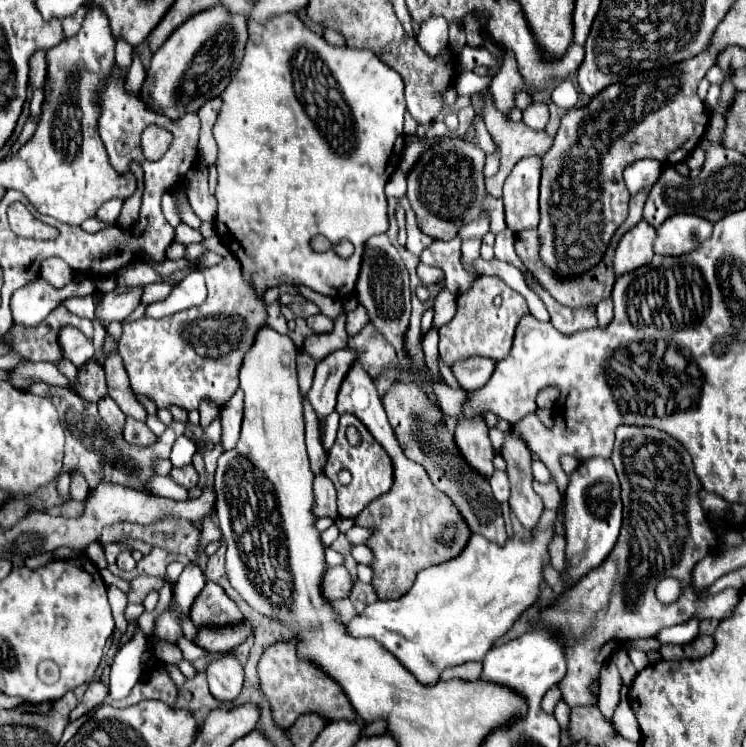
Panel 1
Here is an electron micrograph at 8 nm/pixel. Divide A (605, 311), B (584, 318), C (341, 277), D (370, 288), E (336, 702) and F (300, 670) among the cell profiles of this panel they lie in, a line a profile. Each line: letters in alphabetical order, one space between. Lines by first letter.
A
B
C
D
E F

